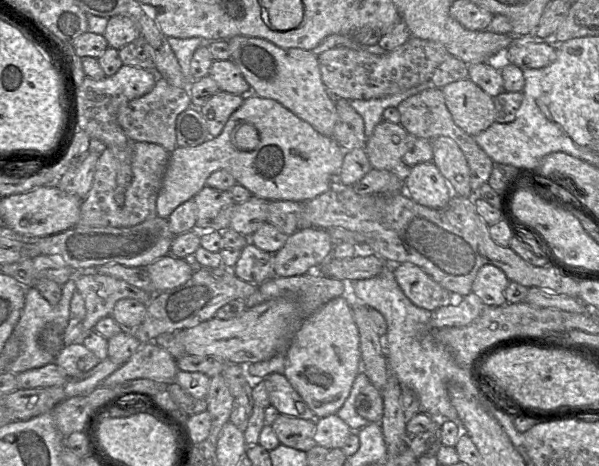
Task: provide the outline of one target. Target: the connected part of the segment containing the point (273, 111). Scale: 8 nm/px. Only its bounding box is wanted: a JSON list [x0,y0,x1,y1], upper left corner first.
[156,92,345,219]

